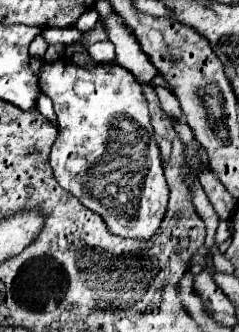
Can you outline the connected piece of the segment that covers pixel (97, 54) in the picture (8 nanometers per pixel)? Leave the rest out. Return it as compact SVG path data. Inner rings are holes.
M104 40L104 42L96 42L92 46L88 46L88 54L92 56L92 60L96 62L112 62L114 60L114 46Z

